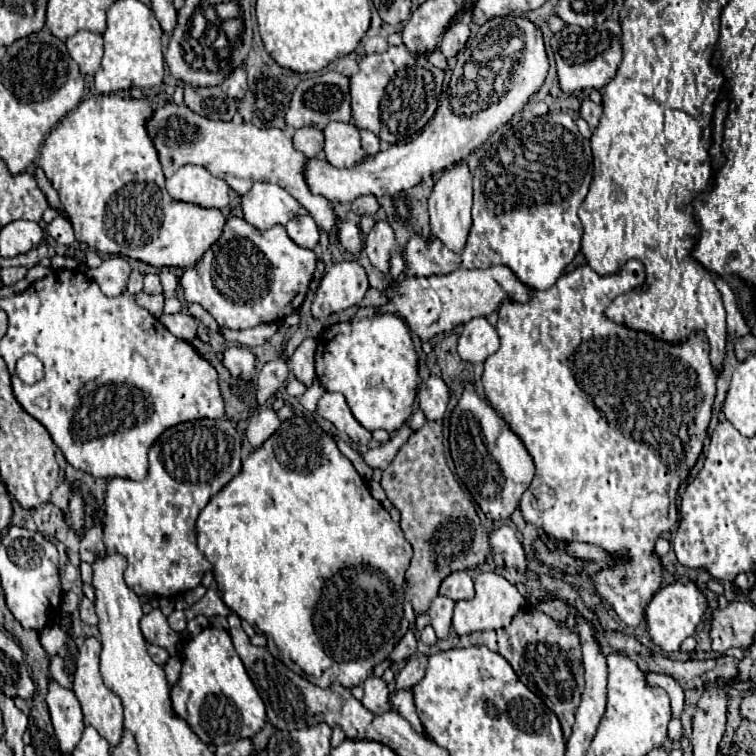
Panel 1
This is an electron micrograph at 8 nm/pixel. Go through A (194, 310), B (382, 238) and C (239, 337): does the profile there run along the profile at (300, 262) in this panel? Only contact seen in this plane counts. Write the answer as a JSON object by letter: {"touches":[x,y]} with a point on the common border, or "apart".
{"A":{"touches":[207,311]},"B":"apart","C":{"touches":[247,328]}}

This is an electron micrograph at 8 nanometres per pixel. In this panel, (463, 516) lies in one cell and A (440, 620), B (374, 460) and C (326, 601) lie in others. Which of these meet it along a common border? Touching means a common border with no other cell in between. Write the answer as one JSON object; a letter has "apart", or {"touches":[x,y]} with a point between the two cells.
{"A":{"touches":[430,602]},"B":{"touches":[398,451]},"C":{"touches":[410,559]}}

